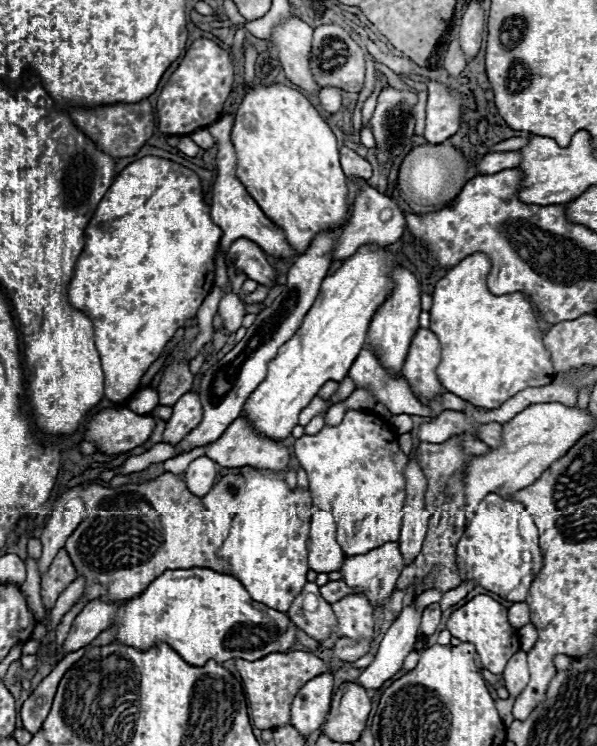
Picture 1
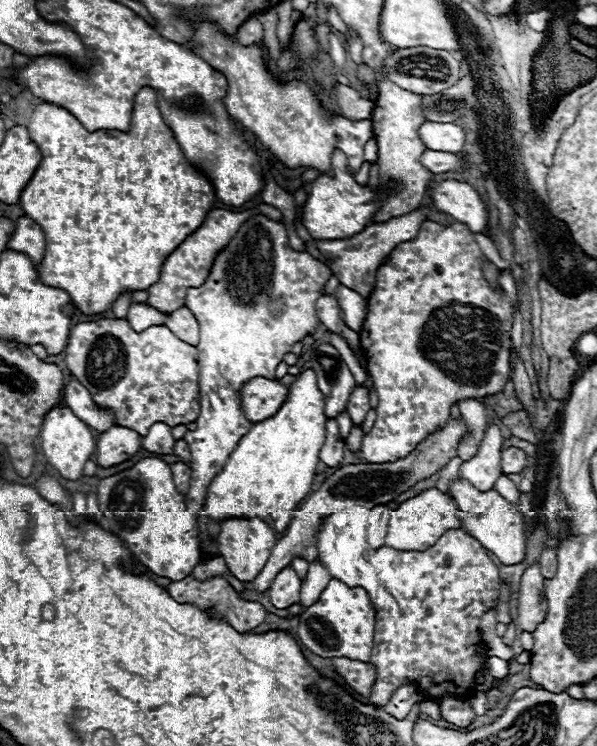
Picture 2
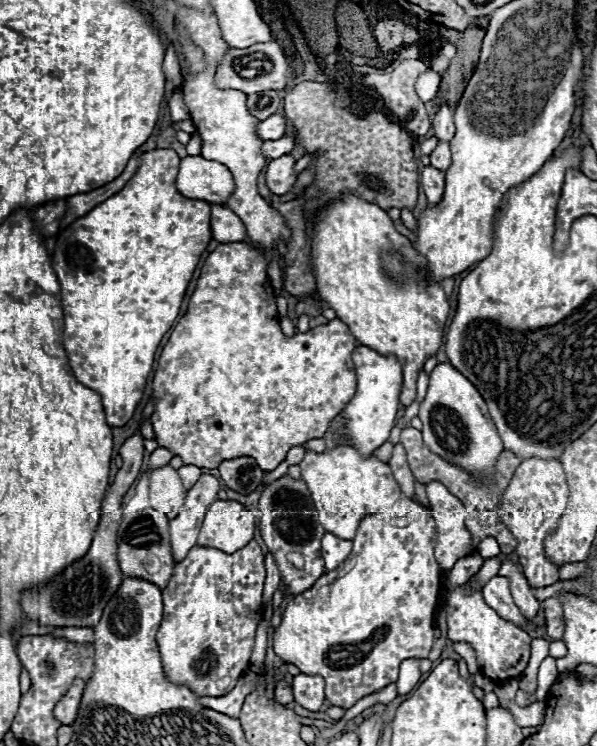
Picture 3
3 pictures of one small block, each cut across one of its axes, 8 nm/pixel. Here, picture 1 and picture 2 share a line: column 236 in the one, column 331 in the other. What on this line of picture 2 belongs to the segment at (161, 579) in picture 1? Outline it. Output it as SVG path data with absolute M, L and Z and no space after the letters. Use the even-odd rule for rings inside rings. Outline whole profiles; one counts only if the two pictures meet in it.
M330 580L326 590L320 594L320 600L300 614L298 638L306 648L322 658L350 658L368 662L374 646L374 626L376 608L368 592L360 586L348 588L338 580Z

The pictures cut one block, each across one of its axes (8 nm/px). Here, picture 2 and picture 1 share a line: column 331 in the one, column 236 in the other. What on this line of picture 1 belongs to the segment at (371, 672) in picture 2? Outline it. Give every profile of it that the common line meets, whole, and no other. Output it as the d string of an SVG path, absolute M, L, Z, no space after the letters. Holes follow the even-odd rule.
M302 650L272 652L260 660L254 660L254 662L238 660L236 668L240 672L240 678L242 678L246 696L248 696L254 726L260 730L290 724L290 704L292 704L296 692L308 680L328 672L328 664L324 660L320 660L318 656L314 656L310 652L302 652Z

